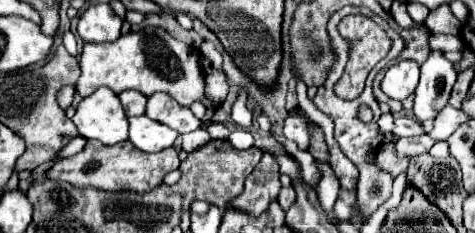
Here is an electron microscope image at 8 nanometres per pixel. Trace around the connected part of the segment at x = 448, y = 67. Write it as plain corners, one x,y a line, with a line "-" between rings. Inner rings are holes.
442,50
430,52
428,60
422,64
420,82
416,86
414,116
424,120
434,120
438,110
448,104
450,90
456,82
454,64
444,56

